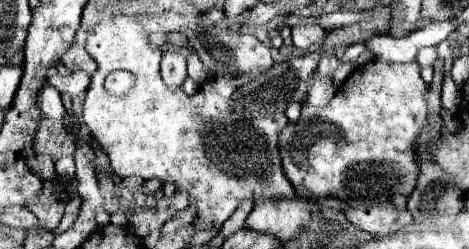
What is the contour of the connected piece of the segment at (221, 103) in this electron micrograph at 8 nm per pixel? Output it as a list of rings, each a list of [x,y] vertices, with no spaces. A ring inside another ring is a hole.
[[[129,16],[99,24],[87,38],[87,52],[99,68],[85,96],[83,120],[107,152],[117,176],[157,178],[187,192],[191,206],[197,210],[193,222],[197,230],[221,226],[245,198],[277,200],[277,186],[283,186],[279,132],[287,124],[285,114],[257,122],[237,122],[229,110],[231,94],[263,74],[259,73],[263,66],[257,64],[267,64],[267,56],[257,58],[257,52],[253,52],[253,58],[247,58],[247,66],[255,72],[253,76],[211,78],[193,96],[187,96],[181,88],[169,88],[163,82],[159,74],[161,48],[151,46],[149,34]],[[113,70],[129,70],[137,76],[137,84],[129,94],[111,96],[105,92],[103,80]]]

